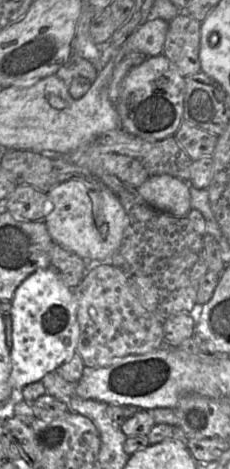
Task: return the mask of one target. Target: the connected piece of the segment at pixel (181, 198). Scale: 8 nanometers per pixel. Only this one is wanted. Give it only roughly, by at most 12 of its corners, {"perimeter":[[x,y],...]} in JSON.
{"perimeter":[[162,174],[138,188],[142,202],[174,216],[191,210],[190,184]]}

